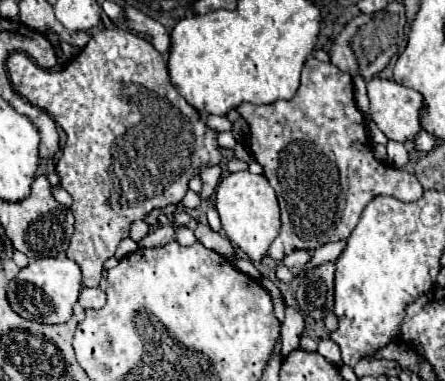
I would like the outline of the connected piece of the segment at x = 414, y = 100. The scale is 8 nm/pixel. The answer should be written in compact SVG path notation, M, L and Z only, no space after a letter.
M375 76L371 82L367 82L367 92L369 92L369 118L379 126L379 130L395 142L405 142L413 140L417 132L421 130L419 124L419 110L423 108L423 96L407 86L401 86L393 80L383 80Z

